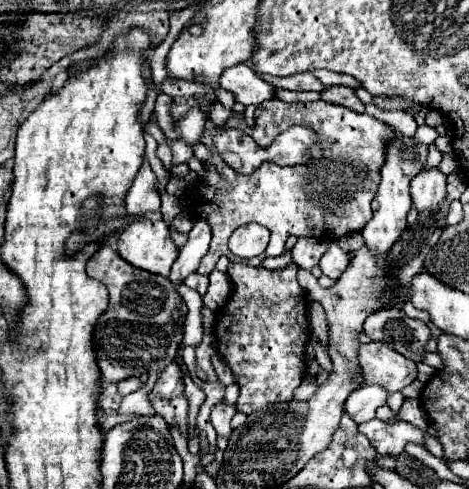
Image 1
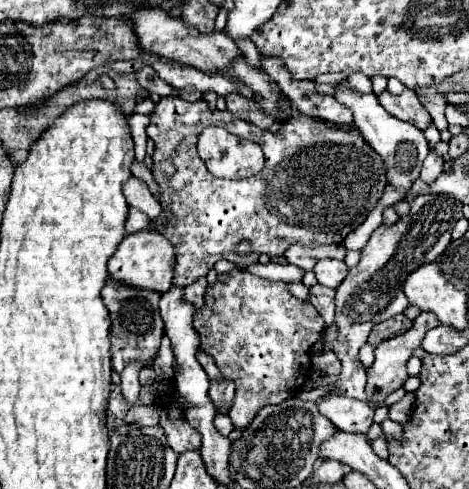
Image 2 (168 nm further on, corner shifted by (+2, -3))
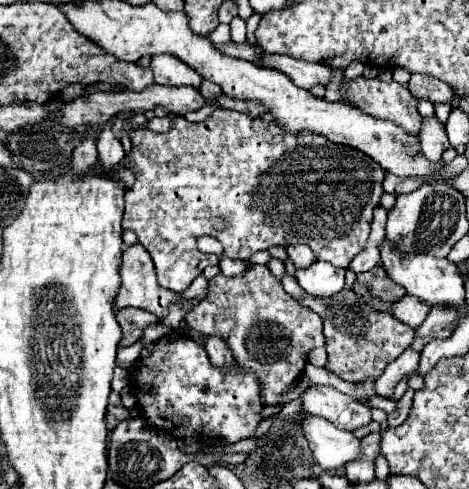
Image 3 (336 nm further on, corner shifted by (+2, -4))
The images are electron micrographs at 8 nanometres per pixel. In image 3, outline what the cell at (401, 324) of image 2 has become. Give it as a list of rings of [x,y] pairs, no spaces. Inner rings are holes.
[[[344,289],[332,297],[300,297],[298,299],[304,307],[312,309],[324,321],[324,337],[326,337],[326,351],[328,361],[326,369],[346,377],[346,381],[360,383],[366,377],[378,379],[386,365],[394,361],[400,353],[404,353],[414,339],[414,329],[400,323],[388,311],[372,311],[368,303],[354,305],[354,291]],[[352,303],[352,305],[350,305]]]

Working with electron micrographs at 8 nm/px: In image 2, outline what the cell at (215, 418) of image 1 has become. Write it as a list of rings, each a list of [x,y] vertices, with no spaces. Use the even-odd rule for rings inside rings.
[[[222,380],[220,384],[212,382],[208,394],[210,394],[210,398],[212,398],[214,404],[218,404],[218,402],[222,404],[220,410],[226,410],[226,408],[232,406],[232,402],[234,402],[234,386],[232,386],[232,382],[228,382],[228,380]]]

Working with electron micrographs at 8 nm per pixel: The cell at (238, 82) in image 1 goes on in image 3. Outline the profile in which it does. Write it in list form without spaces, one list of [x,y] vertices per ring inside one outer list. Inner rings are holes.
[[[156,55],[156,57],[152,57],[150,69],[152,69],[154,81],[158,85],[200,87],[200,83],[202,83],[202,77],[192,67],[188,67],[184,61],[176,59],[174,55]]]

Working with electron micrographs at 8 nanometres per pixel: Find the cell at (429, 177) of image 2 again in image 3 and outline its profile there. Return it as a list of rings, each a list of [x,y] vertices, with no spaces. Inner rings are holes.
[[[436,115],[430,117],[430,119],[424,119],[418,137],[420,137],[422,153],[430,161],[440,161],[442,153],[450,147],[448,135],[446,135],[446,127],[436,119]]]

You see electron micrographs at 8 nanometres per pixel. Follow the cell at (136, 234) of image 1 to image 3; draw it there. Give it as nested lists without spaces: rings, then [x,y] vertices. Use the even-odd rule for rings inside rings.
[[[136,243],[136,245],[132,245],[132,247],[128,247],[124,251],[122,267],[120,267],[120,277],[122,277],[122,287],[120,287],[114,300],[114,307],[116,309],[138,307],[138,309],[146,309],[146,311],[154,313],[158,319],[164,319],[168,315],[170,305],[180,301],[180,295],[176,295],[174,291],[168,291],[168,289],[158,285],[152,257],[148,255],[148,251],[144,251],[144,247],[140,243]]]

